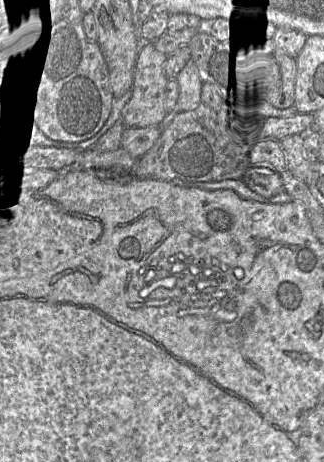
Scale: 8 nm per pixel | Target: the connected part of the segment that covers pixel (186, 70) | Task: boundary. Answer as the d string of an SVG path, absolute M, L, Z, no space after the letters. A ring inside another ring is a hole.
M192 59L180 71L176 79L179 83L179 98L175 105L174 117L180 112L194 110L199 106L204 83Z

